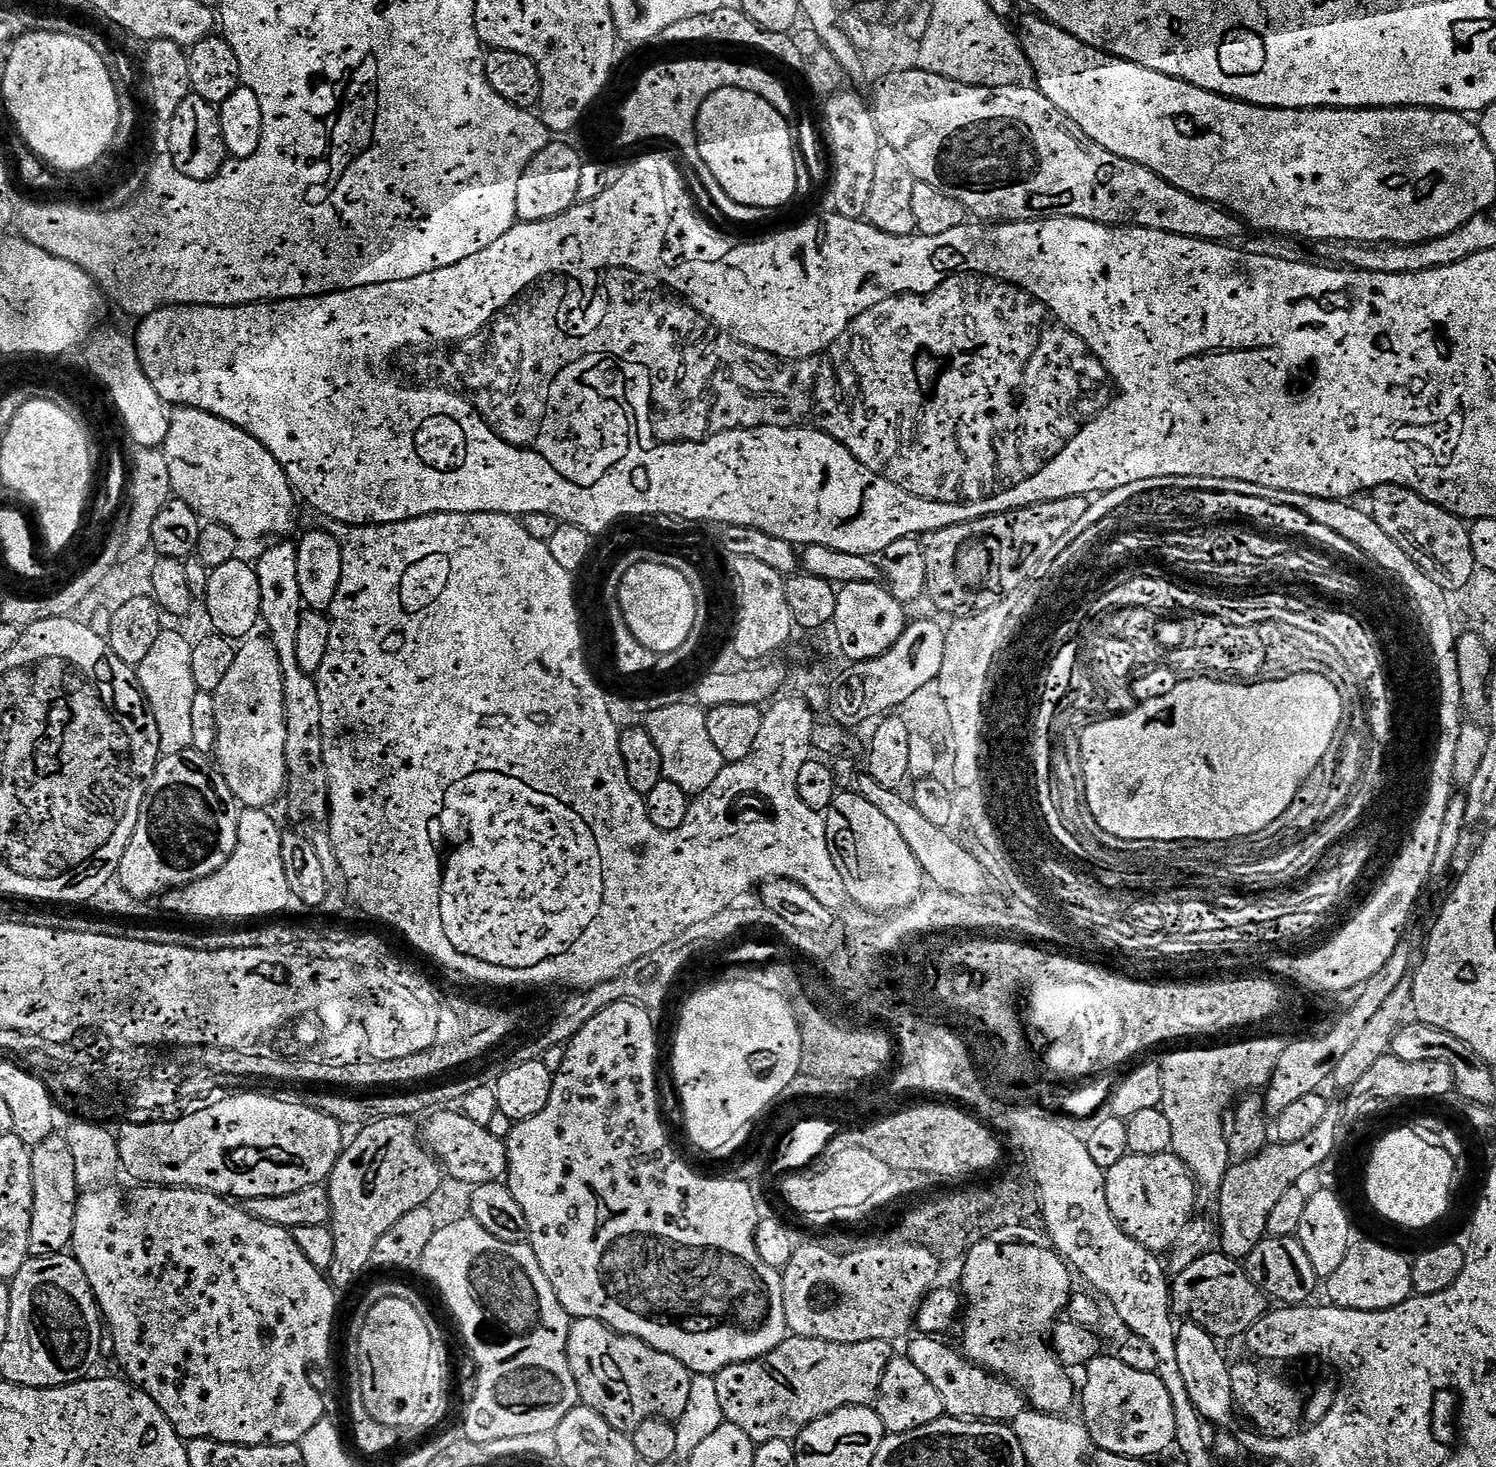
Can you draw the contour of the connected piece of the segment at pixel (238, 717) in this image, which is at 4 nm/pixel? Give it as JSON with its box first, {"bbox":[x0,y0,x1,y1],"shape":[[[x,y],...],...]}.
{"bbox":[214,638,288,809],"shape":[[[248,638],[239,645],[236,661],[230,668],[226,678],[222,678],[222,686],[214,693],[216,698],[216,721],[219,736],[216,739],[214,760],[220,763],[220,772],[224,775],[223,787],[233,792],[244,808],[267,809],[268,804],[283,797],[288,782],[286,766],[286,702],[284,701],[284,675],[278,650],[271,639],[256,640]]]}

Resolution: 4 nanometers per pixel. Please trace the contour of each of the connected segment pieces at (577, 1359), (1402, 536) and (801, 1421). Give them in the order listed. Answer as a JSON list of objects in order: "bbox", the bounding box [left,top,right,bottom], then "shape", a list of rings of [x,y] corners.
[{"bbox":[568,1318,693,1434],"shape":[[[594,1318],[573,1319],[568,1339],[568,1361],[578,1382],[583,1407],[593,1408],[598,1414],[602,1414],[602,1418],[606,1418],[606,1422],[610,1422],[610,1426],[620,1432],[631,1434],[647,1420],[657,1418],[676,1422],[683,1415],[690,1399],[693,1373],[682,1362],[678,1362],[678,1358],[672,1358],[662,1350],[654,1350],[654,1346],[634,1336],[615,1332],[609,1324],[603,1324]]]},{"bbox":[1370,484,1478,594],"shape":[[[1383,484],[1372,489],[1370,499],[1372,517],[1422,572],[1456,594],[1472,584],[1478,565],[1469,525],[1461,517],[1397,484]]]},{"bbox":[715,1335,894,1446],"shape":[[[789,1335],[770,1354],[728,1366],[715,1376],[725,1421],[738,1426],[738,1430],[746,1430],[746,1434],[750,1434],[758,1446],[775,1440],[795,1441],[812,1422],[832,1411],[842,1410],[843,1407],[875,1405],[880,1396],[886,1366],[894,1358],[892,1348],[893,1345],[886,1340],[843,1344]]]}]

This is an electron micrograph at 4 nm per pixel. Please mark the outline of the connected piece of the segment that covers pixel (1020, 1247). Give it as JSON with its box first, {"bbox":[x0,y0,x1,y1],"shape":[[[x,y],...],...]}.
{"bbox":[962,1238,1078,1414],"shape":[[[995,1238],[982,1241],[980,1245],[974,1246],[962,1260],[964,1266],[964,1288],[962,1287],[963,1295],[966,1297],[966,1315],[962,1320],[962,1328],[964,1324],[964,1344],[962,1343],[962,1351],[968,1359],[973,1360],[975,1364],[981,1368],[987,1368],[990,1372],[995,1372],[998,1376],[1003,1376],[1004,1379],[1012,1381],[1013,1384],[1019,1386],[1026,1393],[1027,1399],[1030,1401],[1031,1407],[1037,1412],[1051,1412],[1053,1414],[1064,1414],[1069,1410],[1068,1407],[1072,1404],[1072,1399],[1077,1399],[1078,1388],[1072,1385],[1069,1369],[1064,1367],[1064,1363],[1060,1361],[1056,1355],[1055,1348],[1052,1347],[1048,1339],[1053,1331],[1054,1325],[1065,1315],[1069,1300],[1074,1293],[1072,1287],[1073,1269],[1066,1263],[1064,1257],[1051,1247],[1041,1246],[1039,1244],[1023,1244],[1017,1242],[1005,1242],[1003,1239]]]}

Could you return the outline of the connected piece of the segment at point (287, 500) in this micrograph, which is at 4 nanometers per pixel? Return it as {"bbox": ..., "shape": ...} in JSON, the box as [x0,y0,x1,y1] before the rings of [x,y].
{"bbox":[162,407,298,538],"shape":[[[177,407],[175,411],[171,413],[171,417],[170,434],[166,434],[166,442],[163,444],[162,449],[165,454],[166,463],[172,468],[173,493],[175,493],[179,499],[186,501],[187,504],[205,521],[228,527],[240,538],[245,538],[245,536],[276,536],[272,538],[287,537],[284,535],[286,535],[296,524],[296,500],[298,501],[298,496],[294,491],[292,481],[288,479],[287,472],[285,472],[284,467],[276,461],[274,454],[270,454],[270,450],[266,450],[266,446],[262,446],[262,442],[258,442],[258,438],[254,438],[246,430],[242,430],[238,426],[234,426],[230,422],[226,422],[222,418],[210,414],[206,410]]]}

